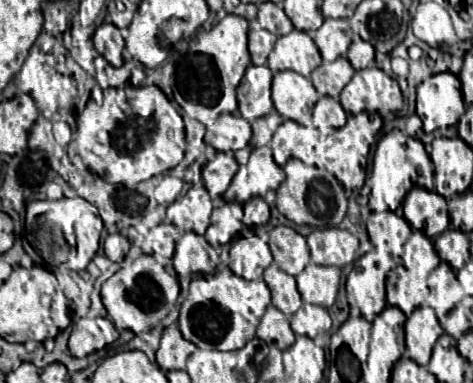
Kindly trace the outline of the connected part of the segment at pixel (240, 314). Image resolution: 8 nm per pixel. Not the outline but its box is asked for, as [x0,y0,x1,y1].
[180,269,270,351]

